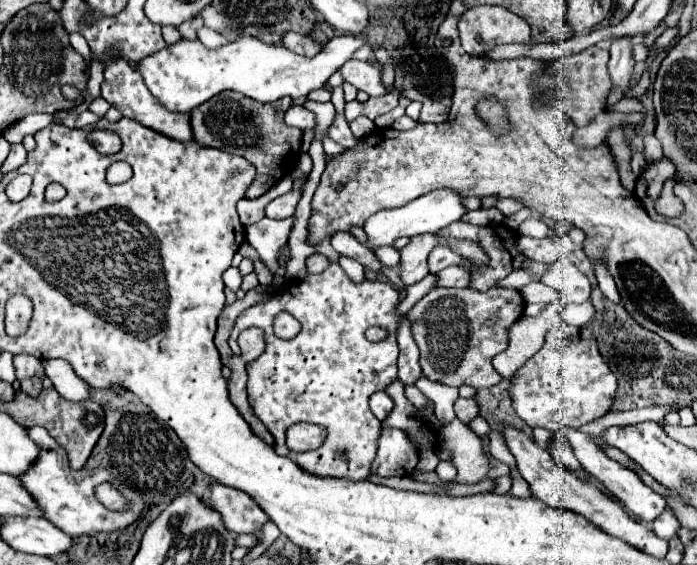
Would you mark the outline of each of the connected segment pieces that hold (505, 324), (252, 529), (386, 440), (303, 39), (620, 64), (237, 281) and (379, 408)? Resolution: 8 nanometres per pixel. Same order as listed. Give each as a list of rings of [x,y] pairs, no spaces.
[[[492,287],[486,293],[472,291],[472,289],[432,289],[424,299],[420,299],[410,311],[408,317],[412,321],[412,335],[420,347],[420,365],[422,373],[438,383],[444,385],[470,385],[470,387],[492,387],[502,377],[492,367],[492,359],[508,347],[508,327],[520,317],[524,309],[524,297],[516,289],[506,287]]]
[[[214,481],[210,485],[208,505],[222,515],[222,521],[232,533],[258,533],[268,521],[268,515],[240,489],[220,485]]]
[[[382,429],[376,459],[370,473],[380,477],[410,475],[418,463],[418,453],[400,429]]]
[[[286,33],[284,39],[282,39],[282,45],[288,47],[290,51],[294,51],[294,53],[300,53],[300,55],[306,55],[306,57],[314,57],[322,49],[322,43],[314,41],[308,35],[298,35],[298,33]]]
[[[630,39],[612,41],[608,73],[610,73],[612,85],[618,87],[622,91],[622,95],[628,95],[632,91],[632,85],[630,85],[632,67],[634,67],[634,59],[630,53]]]
[[[230,267],[230,269],[224,271],[224,285],[226,285],[228,289],[232,289],[232,291],[238,291],[238,289],[240,289],[240,285],[242,285],[242,275],[240,275],[240,271],[238,271],[236,267]]]
[[[378,391],[370,397],[370,409],[378,419],[384,419],[392,411],[392,407],[394,407],[394,401],[384,391]]]

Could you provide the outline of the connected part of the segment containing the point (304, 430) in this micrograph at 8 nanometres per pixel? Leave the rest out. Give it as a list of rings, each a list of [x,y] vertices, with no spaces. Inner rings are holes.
[[[296,423],[288,427],[286,433],[286,445],[290,451],[304,453],[318,449],[318,445],[324,443],[324,437],[328,435],[326,429],[320,429],[320,425],[306,425],[306,423]]]

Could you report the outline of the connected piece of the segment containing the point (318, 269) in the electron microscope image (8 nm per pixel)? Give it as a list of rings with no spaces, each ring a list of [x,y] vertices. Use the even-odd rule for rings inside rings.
[[[314,253],[314,255],[310,255],[310,257],[308,257],[306,265],[308,265],[308,273],[322,273],[322,271],[330,265],[330,261],[328,261],[324,255]]]

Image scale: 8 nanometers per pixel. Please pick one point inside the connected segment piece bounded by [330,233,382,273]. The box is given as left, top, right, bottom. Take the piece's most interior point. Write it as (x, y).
(346, 244)

